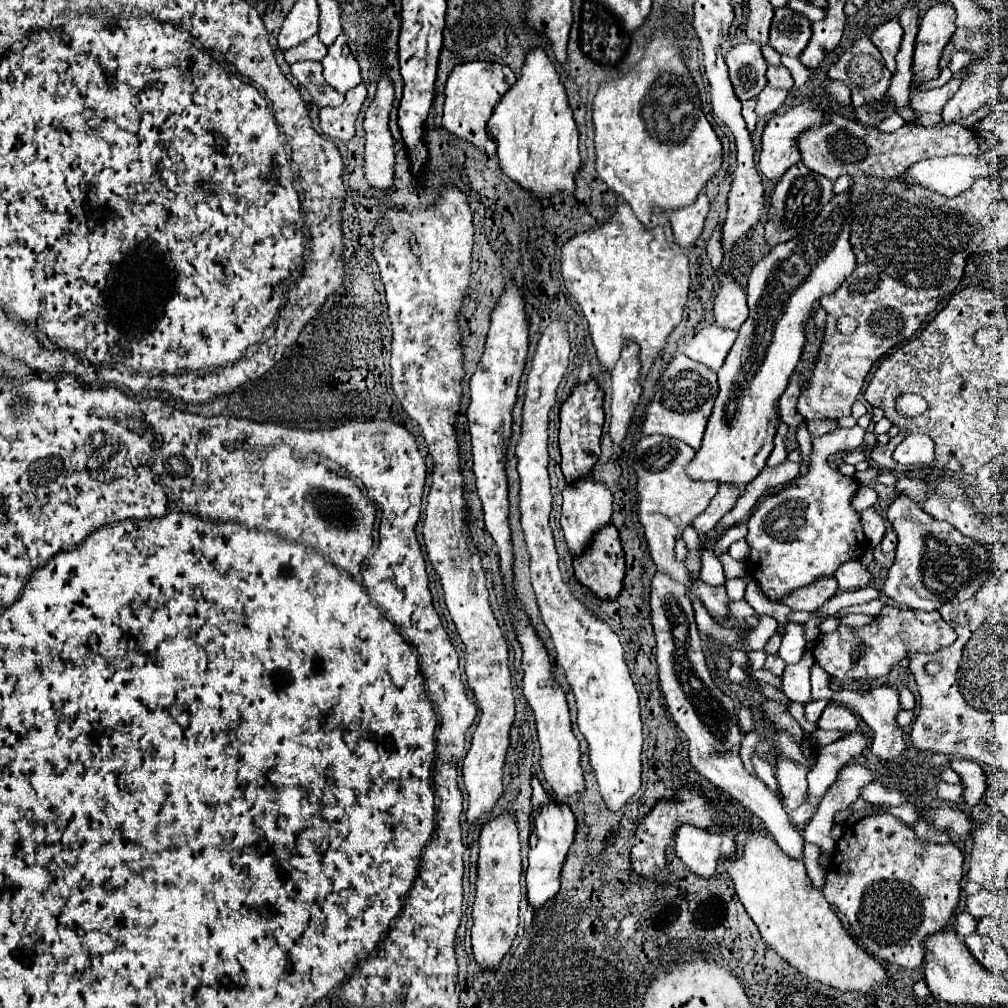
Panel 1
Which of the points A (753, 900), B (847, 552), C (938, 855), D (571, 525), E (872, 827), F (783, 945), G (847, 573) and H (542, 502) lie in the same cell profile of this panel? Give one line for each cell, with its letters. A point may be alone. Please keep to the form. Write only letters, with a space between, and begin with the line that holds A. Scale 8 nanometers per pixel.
A F
B
C E
D
G
H

